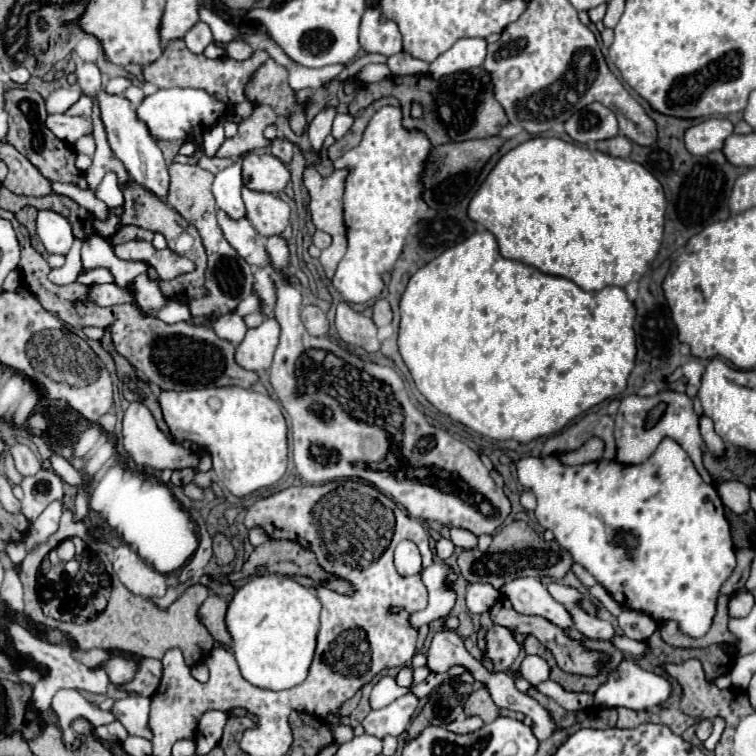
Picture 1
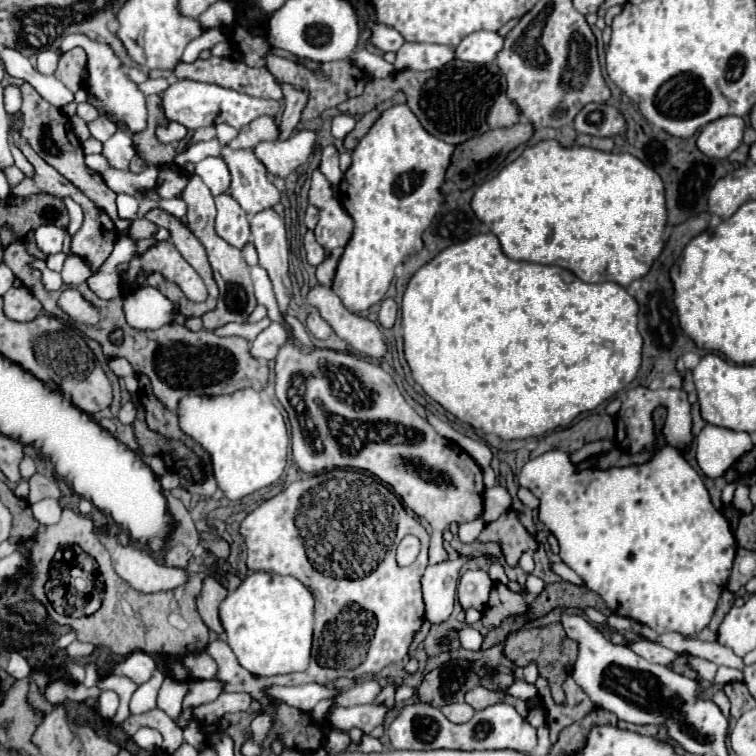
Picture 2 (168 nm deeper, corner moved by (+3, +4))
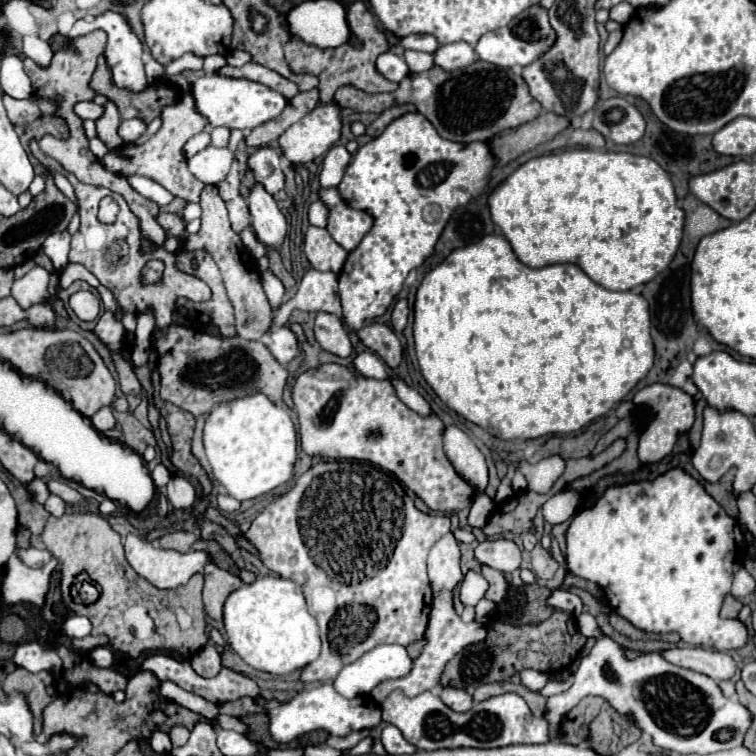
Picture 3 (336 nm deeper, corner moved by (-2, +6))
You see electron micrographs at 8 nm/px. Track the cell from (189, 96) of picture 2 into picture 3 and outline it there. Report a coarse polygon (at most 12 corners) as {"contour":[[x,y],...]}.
{"contour":[[201,76],[195,110],[211,126],[253,130],[287,100],[257,82]]}

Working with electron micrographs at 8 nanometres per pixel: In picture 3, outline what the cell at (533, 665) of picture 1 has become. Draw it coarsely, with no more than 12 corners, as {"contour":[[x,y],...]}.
{"contour":[[523,670],[521,684],[539,692],[549,676],[537,670]]}

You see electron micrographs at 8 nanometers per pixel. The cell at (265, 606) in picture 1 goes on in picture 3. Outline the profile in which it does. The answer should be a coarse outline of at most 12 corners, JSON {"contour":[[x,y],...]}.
{"contour":[[259,576],[231,592],[231,648],[275,676],[311,664],[319,626],[299,584]]}

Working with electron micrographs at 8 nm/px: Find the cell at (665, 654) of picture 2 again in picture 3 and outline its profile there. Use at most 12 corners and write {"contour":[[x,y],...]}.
{"contour":[[699,646],[663,650],[675,666],[701,672],[717,682],[735,674],[727,652]]}

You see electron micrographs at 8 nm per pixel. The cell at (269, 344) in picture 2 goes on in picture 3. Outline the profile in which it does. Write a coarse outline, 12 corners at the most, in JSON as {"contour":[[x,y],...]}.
{"contour":[[287,326],[273,330],[269,352],[281,364],[299,354]]}

